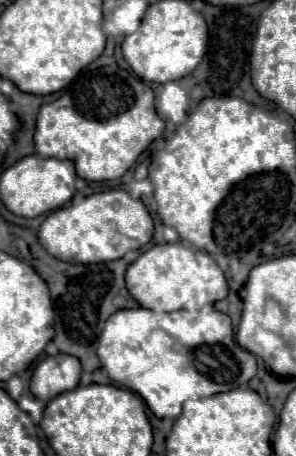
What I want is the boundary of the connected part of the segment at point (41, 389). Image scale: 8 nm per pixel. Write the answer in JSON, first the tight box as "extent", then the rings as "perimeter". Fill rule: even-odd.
{"extent":[29,353,81,401],"perimeter":[[[59,353],[55,357],[47,355],[35,365],[29,389],[37,399],[49,401],[63,391],[75,389],[79,385],[79,375],[81,363],[77,357],[65,353]]]}

